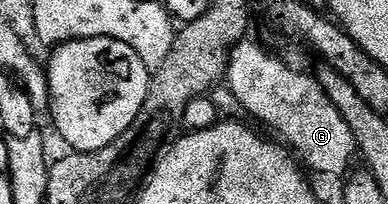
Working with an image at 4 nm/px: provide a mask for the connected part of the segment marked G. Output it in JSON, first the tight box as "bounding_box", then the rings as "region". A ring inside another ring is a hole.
{"bounding_box":[226,40,358,175],"region":[[[251,40],[239,42],[229,52],[226,85],[240,100],[245,113],[280,133],[280,138],[298,153],[309,171],[342,175],[358,154],[354,134],[342,114],[311,73],[304,74],[288,66]]]}

